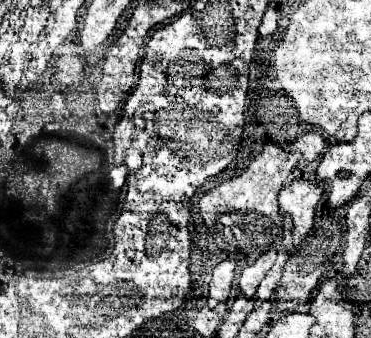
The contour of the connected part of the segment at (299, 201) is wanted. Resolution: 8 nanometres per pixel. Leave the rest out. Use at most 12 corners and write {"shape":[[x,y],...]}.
{"shape":[[293,181],[277,197],[295,233],[311,233],[323,185]]}

